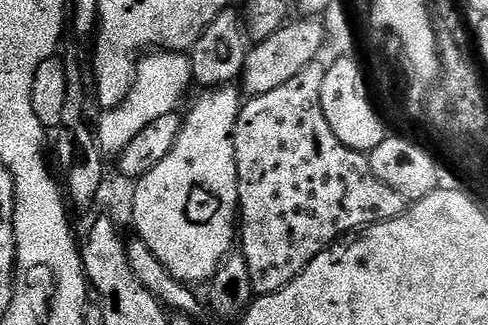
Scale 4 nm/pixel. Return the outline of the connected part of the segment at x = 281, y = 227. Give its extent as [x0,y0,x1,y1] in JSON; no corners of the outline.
[232,60,402,296]

